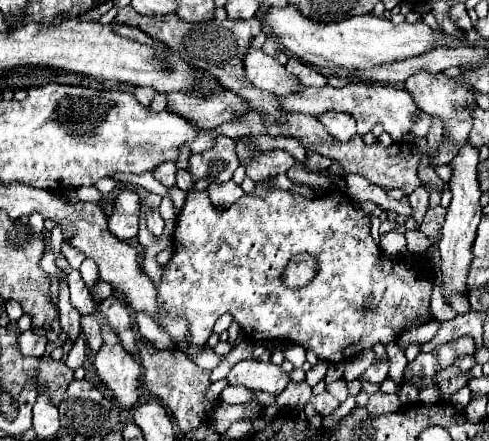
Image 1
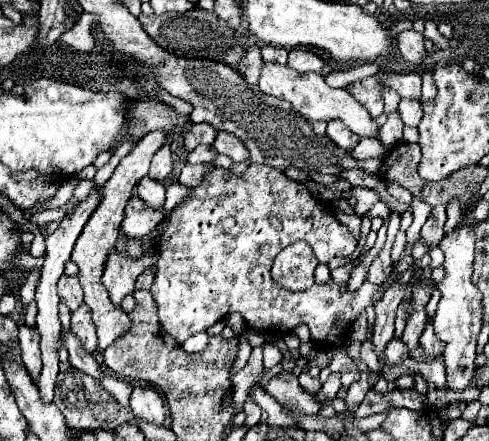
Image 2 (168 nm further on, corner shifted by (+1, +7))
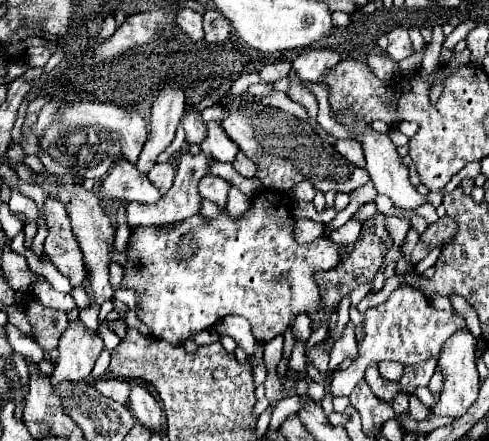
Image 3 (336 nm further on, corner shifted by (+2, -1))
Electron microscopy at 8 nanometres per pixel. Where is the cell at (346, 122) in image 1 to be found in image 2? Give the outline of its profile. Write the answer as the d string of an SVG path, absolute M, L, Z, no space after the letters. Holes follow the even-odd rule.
M329 120L327 122L327 136L339 146L339 148L355 148L359 138L341 122L341 120Z

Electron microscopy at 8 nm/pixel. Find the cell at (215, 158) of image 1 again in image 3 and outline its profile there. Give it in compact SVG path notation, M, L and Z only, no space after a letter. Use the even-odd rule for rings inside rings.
M186 102L186 112L188 114L182 118L182 128L186 132L186 142L188 144L200 144L206 136L206 124L204 124L200 112L188 102Z

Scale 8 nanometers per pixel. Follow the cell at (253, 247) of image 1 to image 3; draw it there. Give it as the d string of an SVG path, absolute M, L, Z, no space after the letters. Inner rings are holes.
M262 192L258 194L252 204L250 204L250 210L246 216L238 218L238 220L232 220L226 212L214 220L204 220L200 226L192 228L192 218L186 218L186 220L180 220L178 224L172 224L172 226L162 226L162 228L134 228L130 232L130 238L128 238L128 246L126 246L126 260L120 264L124 268L124 278L122 278L122 288L128 288L128 290L134 290L136 292L136 316L138 320L142 320L146 326L152 328L152 334L160 340L166 340L174 346L180 346L184 344L186 340L190 340L190 334L194 332L200 332L200 330L206 330L206 328L212 328L218 320L222 320L224 316L228 314L238 314L238 316L244 316L248 322L250 322L250 328L252 328L252 334L258 342L270 342L274 336L278 334L284 334L284 330L288 328L288 322L294 314L300 314L300 312L306 312L310 318L316 316L316 310L318 310L318 304L320 304L320 294L318 294L318 286L314 282L314 274L318 270L330 270L338 264L340 260L340 246L334 244L328 236L320 236L318 240L314 240L312 244L306 244L306 246L300 246L296 240L294 240L294 234L292 234L292 214L290 214L290 198L284 196L284 194L278 194L278 192Z

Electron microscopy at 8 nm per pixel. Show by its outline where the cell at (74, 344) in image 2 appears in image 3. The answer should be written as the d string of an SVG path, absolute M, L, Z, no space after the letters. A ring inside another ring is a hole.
M98 380L94 384L94 388L104 394L106 398L112 398L116 402L128 404L128 396L130 396L130 384L124 380Z

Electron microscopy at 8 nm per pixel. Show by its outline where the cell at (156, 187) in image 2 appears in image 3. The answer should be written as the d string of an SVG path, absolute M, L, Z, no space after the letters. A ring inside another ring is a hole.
M120 160L116 164L116 168L98 186L98 196L106 204L116 200L156 204L160 200L160 192L150 184L148 176L138 172L138 168L128 160Z

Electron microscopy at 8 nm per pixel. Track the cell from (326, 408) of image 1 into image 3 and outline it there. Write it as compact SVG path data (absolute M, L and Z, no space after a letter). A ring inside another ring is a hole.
M404 284L404 286L396 288L384 304L366 310L364 330L366 330L366 336L360 342L358 358L346 370L334 374L336 376L332 380L334 396L350 396L354 386L364 378L364 370L368 366L380 364L384 360L396 360L402 366L408 366L408 364L416 364L416 362L422 362L428 358L438 358L444 342L454 332L468 330L468 328L466 328L464 318L458 312L444 312L444 310L432 308L428 298L420 290Z

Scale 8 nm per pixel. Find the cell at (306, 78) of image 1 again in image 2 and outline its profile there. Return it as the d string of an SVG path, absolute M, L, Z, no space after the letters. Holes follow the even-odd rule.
M291 50L287 66L295 68L299 72L319 72L321 76L327 76L331 70L327 66L327 62L323 62L317 54L307 52L307 50Z

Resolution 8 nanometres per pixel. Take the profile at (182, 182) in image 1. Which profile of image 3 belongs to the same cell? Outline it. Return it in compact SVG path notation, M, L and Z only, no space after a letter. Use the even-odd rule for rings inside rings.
M204 176L198 184L198 190L200 190L200 196L204 200L210 200L214 202L216 206L224 208L226 206L226 198L228 198L228 190L230 190L230 182L220 178L220 176Z

